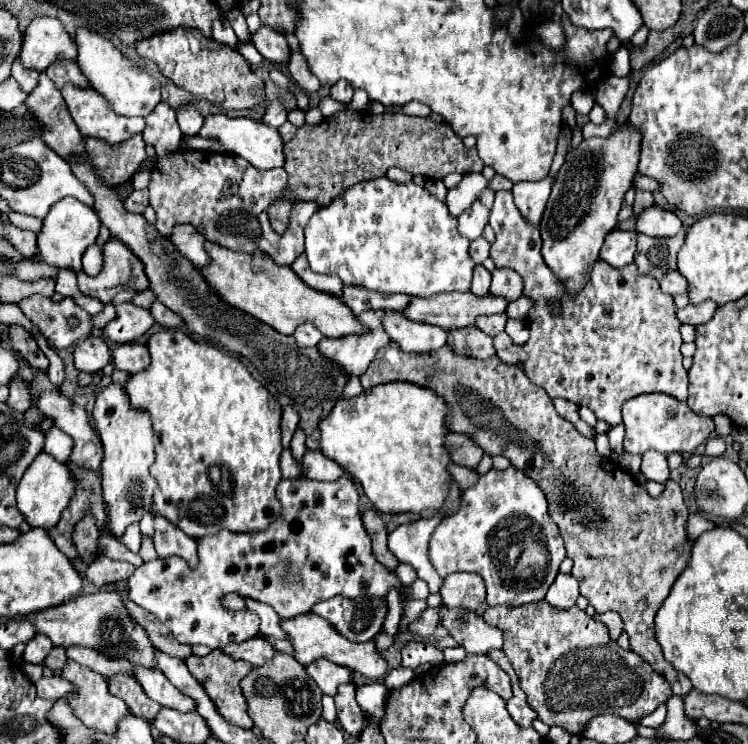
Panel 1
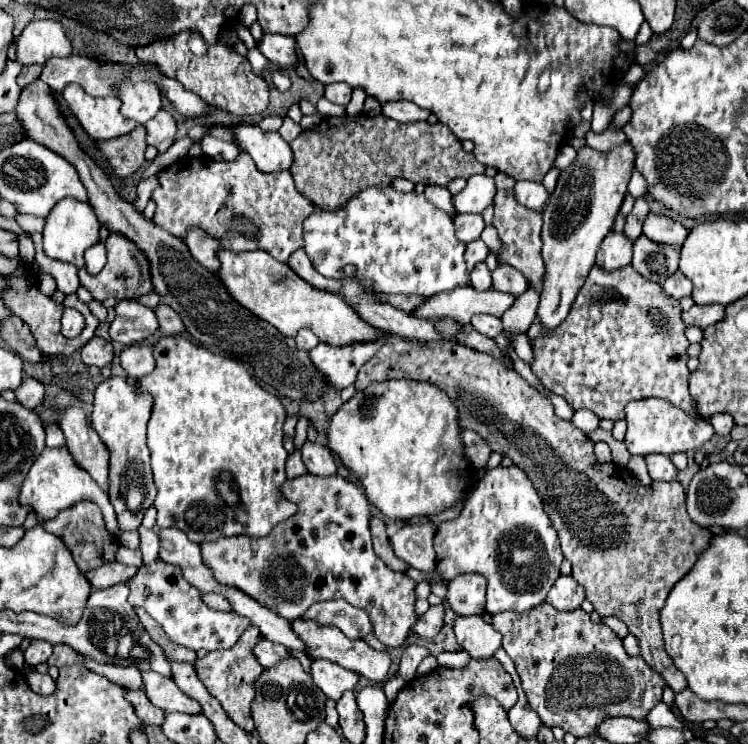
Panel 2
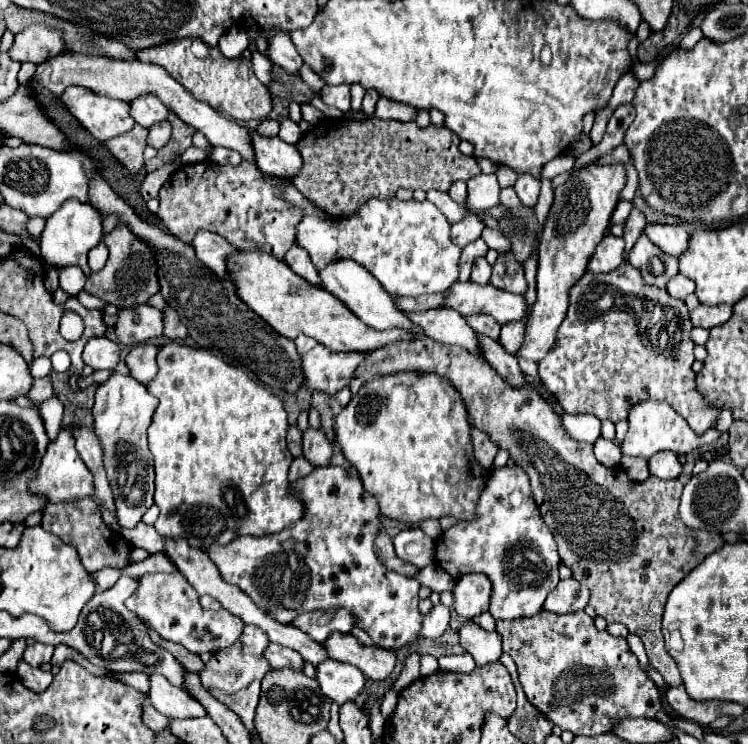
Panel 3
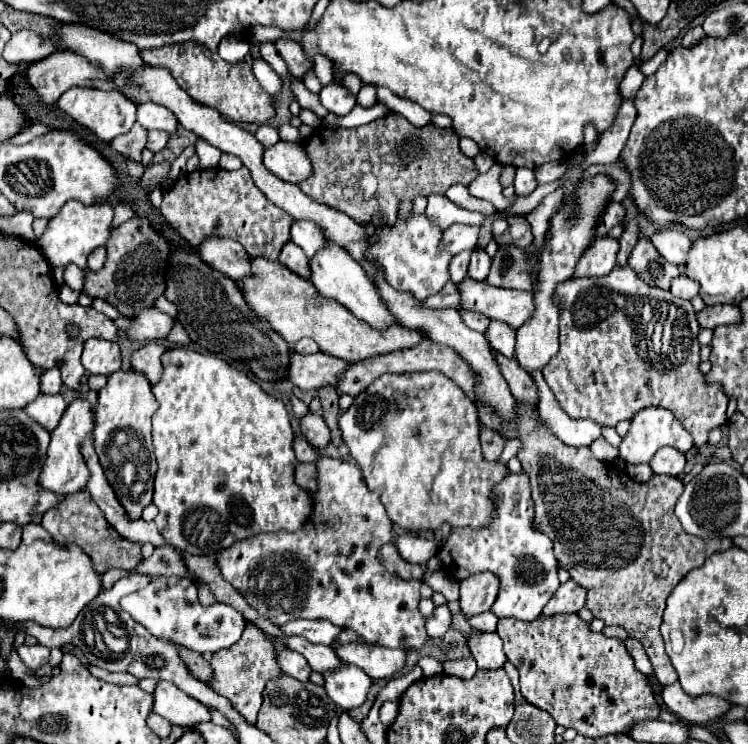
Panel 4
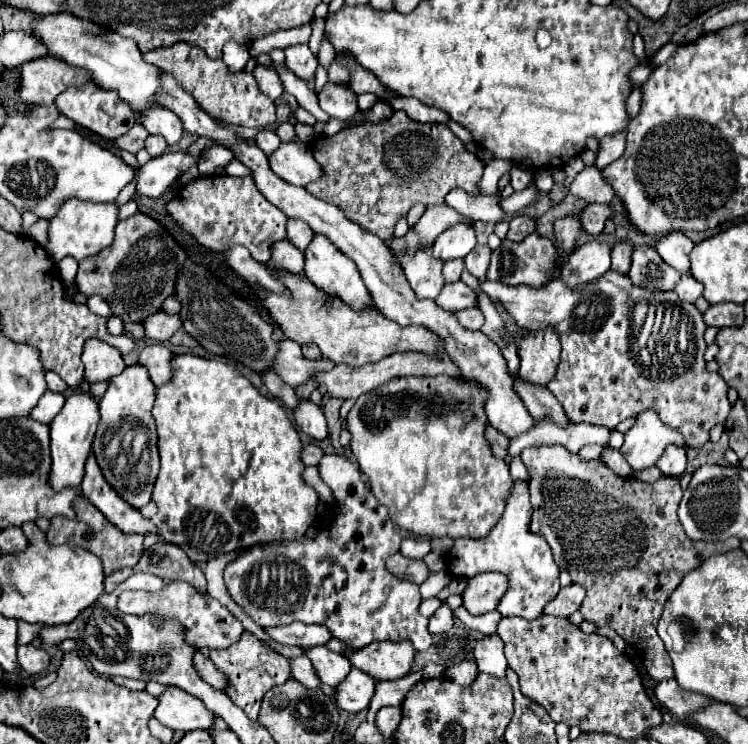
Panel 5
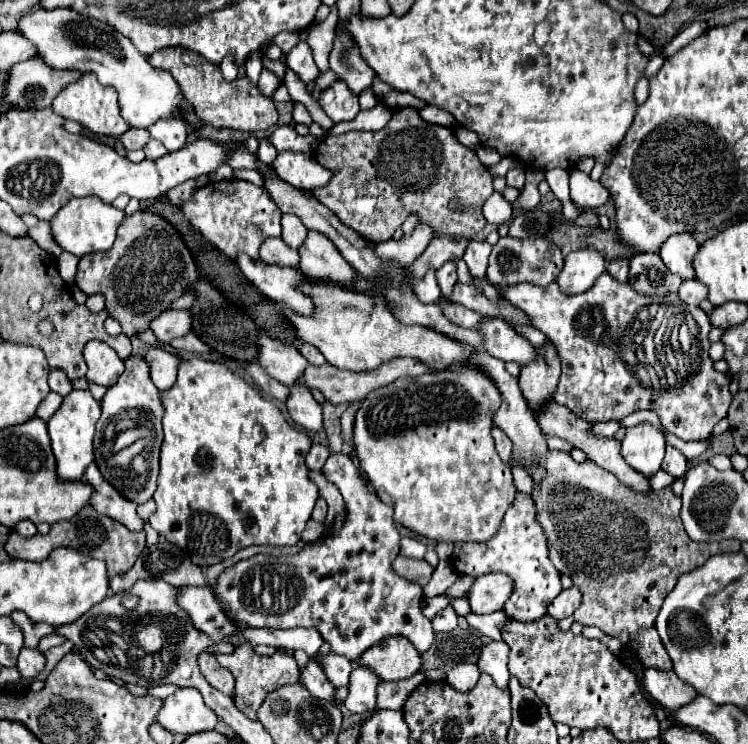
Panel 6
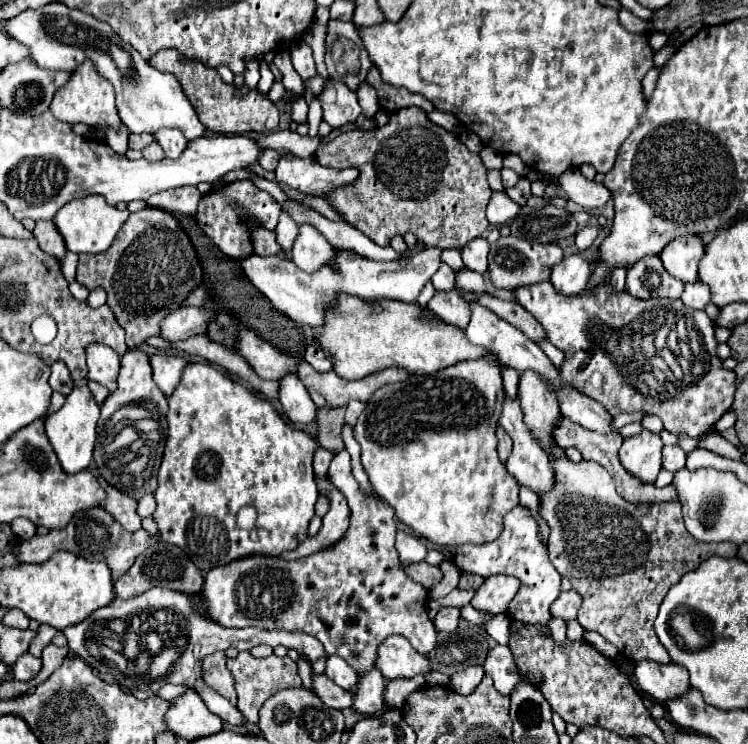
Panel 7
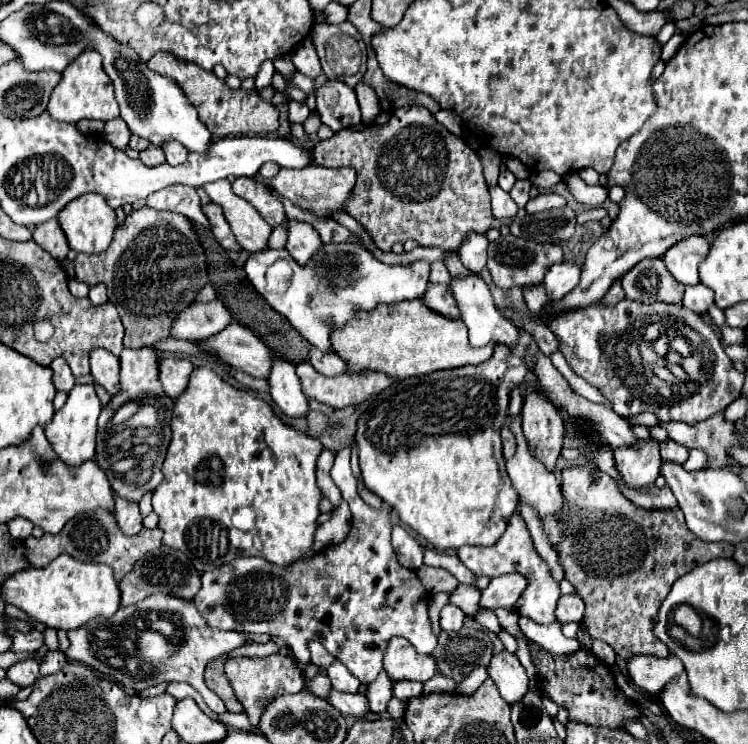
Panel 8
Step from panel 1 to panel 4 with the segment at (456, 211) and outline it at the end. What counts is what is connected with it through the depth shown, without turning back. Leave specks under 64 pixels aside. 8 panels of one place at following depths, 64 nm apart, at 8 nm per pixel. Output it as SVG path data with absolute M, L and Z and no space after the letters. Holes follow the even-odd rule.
M496 162L490 168L490 172L480 174L476 180L472 180L472 184L468 184L468 190L470 190L470 194L474 198L490 202L496 210L506 210L514 202L514 198L508 200L502 194L502 186L500 186L499 182L502 168L504 168L504 165Z

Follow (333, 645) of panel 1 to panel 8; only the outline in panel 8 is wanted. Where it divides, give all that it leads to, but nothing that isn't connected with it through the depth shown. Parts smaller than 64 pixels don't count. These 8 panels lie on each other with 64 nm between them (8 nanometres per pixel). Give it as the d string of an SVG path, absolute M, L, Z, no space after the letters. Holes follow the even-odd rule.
M400 636L388 642L384 650L384 670L396 680L420 680L426 682L436 674L436 660L432 656L418 654L412 644Z

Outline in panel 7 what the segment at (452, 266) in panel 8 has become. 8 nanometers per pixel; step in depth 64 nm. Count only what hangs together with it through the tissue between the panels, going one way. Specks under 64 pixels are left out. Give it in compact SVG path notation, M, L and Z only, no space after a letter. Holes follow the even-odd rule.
M468 269L456 272L455 288L457 287L461 290L466 290L466 291L473 290L477 293L486 292L486 286L483 276L477 272L473 272Z

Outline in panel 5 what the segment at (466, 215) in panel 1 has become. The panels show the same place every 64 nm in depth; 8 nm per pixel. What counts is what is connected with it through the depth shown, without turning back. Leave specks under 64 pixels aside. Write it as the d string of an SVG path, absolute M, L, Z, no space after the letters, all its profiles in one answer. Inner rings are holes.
M454 224L436 238L432 246L432 254L442 260L464 258L468 252L472 252L474 246L476 246L474 228L466 224Z

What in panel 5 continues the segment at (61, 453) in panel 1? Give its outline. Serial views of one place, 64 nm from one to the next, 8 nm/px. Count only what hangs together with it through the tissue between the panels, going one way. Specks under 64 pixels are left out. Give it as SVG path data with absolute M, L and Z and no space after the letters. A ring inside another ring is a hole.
M46 392L40 402L36 404L36 408L32 408L30 412L30 418L34 418L36 422L42 422L42 424L50 424L56 414L62 410L64 406L64 396L62 394L52 394L52 392Z

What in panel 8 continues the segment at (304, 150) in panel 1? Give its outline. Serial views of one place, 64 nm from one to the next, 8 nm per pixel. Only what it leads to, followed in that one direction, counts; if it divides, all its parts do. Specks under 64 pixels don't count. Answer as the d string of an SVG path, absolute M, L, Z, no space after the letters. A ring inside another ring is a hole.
M412 106L396 110L384 126L340 130L330 140L318 142L312 150L312 158L320 166L352 166L358 172L356 188L352 190L352 200L348 200L346 212L360 222L382 252L390 252L394 242L406 242L410 238L420 246L458 250L470 232L486 234L494 226L494 218L490 214L490 192L478 154L466 146L462 138L440 126L426 108Z

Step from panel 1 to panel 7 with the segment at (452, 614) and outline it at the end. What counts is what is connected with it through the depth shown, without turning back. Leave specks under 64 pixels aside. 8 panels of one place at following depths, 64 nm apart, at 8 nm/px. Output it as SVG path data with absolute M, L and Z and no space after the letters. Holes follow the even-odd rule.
M496 644L492 650L488 650L484 660L484 672L494 680L494 688L502 694L510 694L514 684L520 680L518 674L512 672L512 652L508 646Z

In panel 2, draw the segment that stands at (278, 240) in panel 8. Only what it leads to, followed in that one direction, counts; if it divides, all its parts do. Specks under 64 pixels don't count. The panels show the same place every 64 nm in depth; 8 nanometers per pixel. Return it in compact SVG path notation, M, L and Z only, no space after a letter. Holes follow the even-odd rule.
M372 186L360 190L334 212L316 210L304 220L304 250L312 266L326 278L344 278L344 266L356 268L356 280L374 292L434 296L444 290L468 286L464 264L466 246L456 238L452 216L426 200L422 192L398 192L394 186Z

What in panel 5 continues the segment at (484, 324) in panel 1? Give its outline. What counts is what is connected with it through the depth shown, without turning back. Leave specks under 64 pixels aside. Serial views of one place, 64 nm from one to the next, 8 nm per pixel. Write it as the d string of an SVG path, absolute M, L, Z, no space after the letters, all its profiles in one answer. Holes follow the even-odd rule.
M466 308L466 310L458 310L456 312L460 324L468 330L480 330L484 324L484 316L480 312L480 308Z

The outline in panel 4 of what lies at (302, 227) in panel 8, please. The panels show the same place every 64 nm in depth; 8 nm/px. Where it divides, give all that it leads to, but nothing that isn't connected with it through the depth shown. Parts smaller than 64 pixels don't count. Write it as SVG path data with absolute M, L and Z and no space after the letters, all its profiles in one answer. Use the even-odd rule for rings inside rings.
M328 244L324 250L320 250L312 260L312 284L320 290L322 296L334 298L340 304L344 304L356 318L364 320L366 324L370 324L376 330L384 330L392 324L398 324L396 316L388 310L386 302L382 300L376 282L366 274L366 270L360 266L360 262L356 262L348 252L344 252L344 248L340 248L338 244Z

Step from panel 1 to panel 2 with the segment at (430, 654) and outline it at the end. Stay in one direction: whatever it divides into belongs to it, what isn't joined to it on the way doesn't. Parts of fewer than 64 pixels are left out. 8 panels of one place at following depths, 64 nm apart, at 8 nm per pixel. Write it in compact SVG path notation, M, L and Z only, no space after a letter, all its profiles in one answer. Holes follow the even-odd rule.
M406 646L402 652L402 662L400 662L400 676L412 680L416 676L416 668L420 666L420 662L430 656L430 650L426 646Z

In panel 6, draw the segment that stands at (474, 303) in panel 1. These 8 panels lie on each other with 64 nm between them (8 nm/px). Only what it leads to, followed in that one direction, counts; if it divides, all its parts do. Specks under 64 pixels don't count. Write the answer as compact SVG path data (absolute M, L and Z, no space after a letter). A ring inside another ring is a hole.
M608 272L600 274L592 288L582 294L564 294L556 282L546 288L534 284L492 286L500 290L508 304L520 308L534 328L544 332L558 346L562 374L554 400L572 410L578 418L586 422L608 422L622 420L636 410L654 410L664 430L686 442L710 438L712 426L726 418L732 402L728 392L730 378L728 374L716 372L712 366L708 356L708 332L712 326L706 312L702 312L698 306L692 308L682 304L676 294L636 294L628 282L616 282L616 278L612 278ZM660 304L688 314L696 324L694 342L686 358L670 362L662 358L648 358L648 354L638 354L638 314L642 312L636 310L656 310Z

